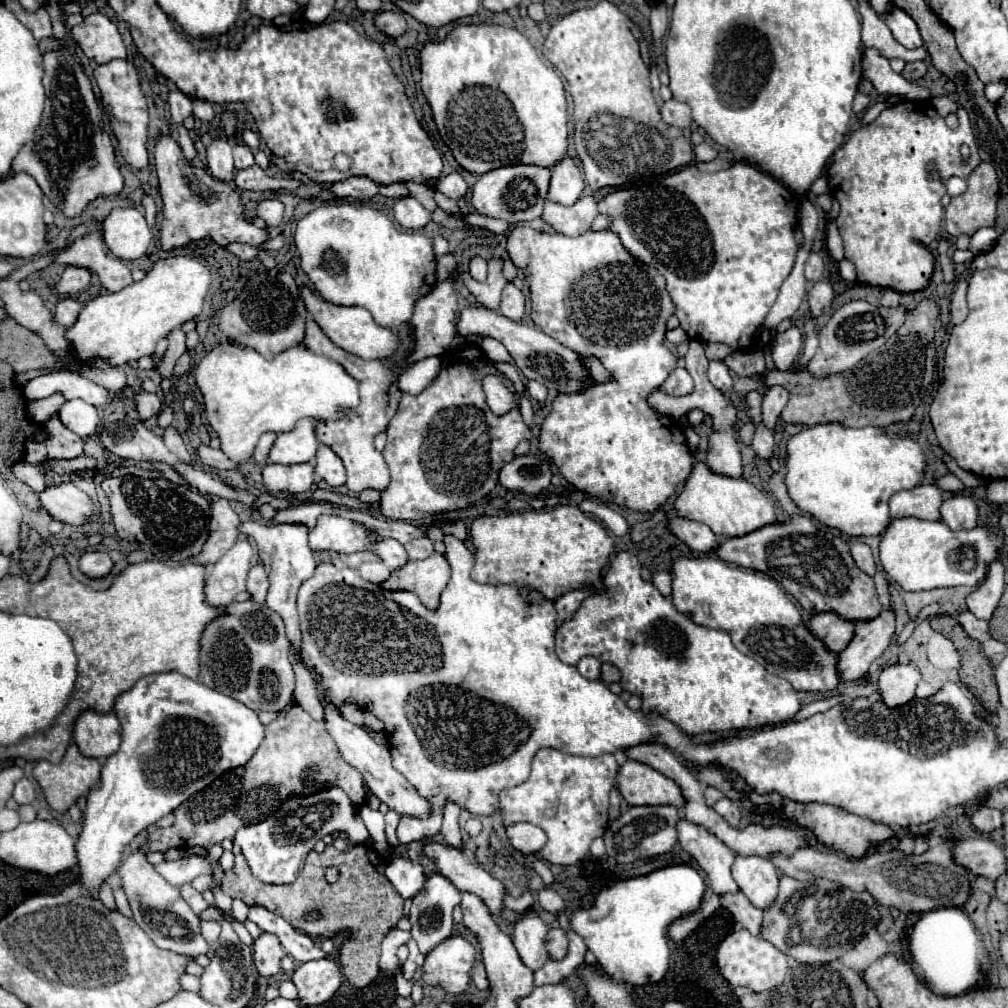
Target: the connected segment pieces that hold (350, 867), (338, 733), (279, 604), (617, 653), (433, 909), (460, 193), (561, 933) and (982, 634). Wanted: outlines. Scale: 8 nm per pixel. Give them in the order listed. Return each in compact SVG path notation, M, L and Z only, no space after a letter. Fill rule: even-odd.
M364 844L354 846L350 852L340 852L334 846L326 846L322 854L316 852L308 854L302 876L298 876L296 882L286 886L274 886L254 878L246 858L238 854L234 866L224 872L220 886L228 896L240 898L248 906L264 906L270 912L276 912L278 916L288 920L296 930L312 938L314 936L334 938L336 934L350 932L350 938L342 946L346 952L342 972L352 986L364 988L378 976L380 942L386 936L386 932L394 928L396 922L402 918L404 908L404 900L384 876L384 868L386 868L384 858L380 854L376 856L376 852ZM326 866L336 866L340 870L338 882L334 884L326 882L324 878Z
M326 704L324 706L326 710L326 730L330 732L330 736L334 738L342 758L360 770L360 774L364 776L364 782L366 782L366 788L380 798L380 802L388 804L388 808L396 810L398 814L408 814L408 816L416 816L416 818L426 818L430 814L430 806L426 800L422 800L414 786L392 766L392 760L390 760L390 752L388 752L388 746L386 744L376 744L360 726L354 726L350 724L348 720L344 720L340 714L338 714L338 708L332 706L332 704Z
M242 522L238 526L238 532L244 536L252 536L256 540L256 546L262 550L262 562L268 578L270 578L270 590L266 604L276 610L284 624L286 624L286 634L288 640L296 650L300 650L300 626L298 626L298 612L296 612L296 594L300 584L310 578L316 570L316 560L314 554L308 546L308 528L302 524L258 524L258 522Z
M618 552L604 576L604 594L588 596L572 620L564 622L556 632L556 654L566 664L578 664L582 656L594 656L600 662L612 662L622 672L622 690L642 700L642 714L660 714L678 724L684 734L728 732L778 724L792 718L800 710L798 694L792 686L774 674L768 674L754 658L738 652L724 630L694 624L686 614L678 612L672 596L662 596L654 584L642 580L640 564L630 552Z
M442 874L428 876L424 890L414 896L412 908L410 908L410 916L408 916L410 922L412 922L410 934L416 940L420 952L424 956L430 954L430 950L434 950L440 942L444 942L452 934L452 926L454 926L454 922L452 922L452 910L454 910L456 904L460 904L460 892Z
M452 172L444 178L438 178L438 180L430 182L430 188L442 192L444 196L448 196L452 200L460 200L468 192L468 182L458 172Z
M550 928L546 938L546 950L552 960L562 960L568 952L568 936L564 928Z
M968 610L966 612L962 612L960 616L958 616L958 622L962 624L962 628L968 632L968 636L972 636L974 640L978 640L978 642L984 642L984 640L988 640L988 638L992 638L990 636L990 632L988 632L988 622L986 620L980 620L980 618L976 618L974 614L970 614Z

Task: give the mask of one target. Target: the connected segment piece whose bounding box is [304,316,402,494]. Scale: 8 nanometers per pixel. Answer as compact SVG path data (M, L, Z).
M310 316L306 320L304 346L314 354L322 354L326 358L332 358L340 366L344 366L344 370L360 386L360 404L354 410L350 410L344 418L330 420L330 422L320 420L316 424L316 438L322 444L330 446L342 458L344 468L348 472L346 488L350 492L358 494L366 488L374 488L374 490L380 490L380 492L386 490L386 486L390 484L390 472L388 472L384 456L374 448L374 438L376 438L376 434L380 434L388 428L388 422L396 414L398 402L402 400L402 392L398 390L396 370L390 370L390 366L386 366L382 360L362 360L362 358L358 358L350 352L344 352L342 348L338 348L336 344L330 342L330 338L320 330L320 326Z

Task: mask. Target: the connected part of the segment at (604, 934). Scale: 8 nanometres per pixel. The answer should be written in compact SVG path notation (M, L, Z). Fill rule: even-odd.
M682 864L628 880L602 879L607 884L598 891L594 906L572 912L572 930L584 938L588 950L612 980L634 986L662 980L670 960L668 926L700 906L706 888L702 876L692 866Z

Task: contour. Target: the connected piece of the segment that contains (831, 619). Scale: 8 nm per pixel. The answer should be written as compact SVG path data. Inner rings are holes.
M836 612L814 614L812 620L806 622L806 626L828 646L828 650L834 652L842 652L854 638L854 630L856 630L854 620L846 620Z

